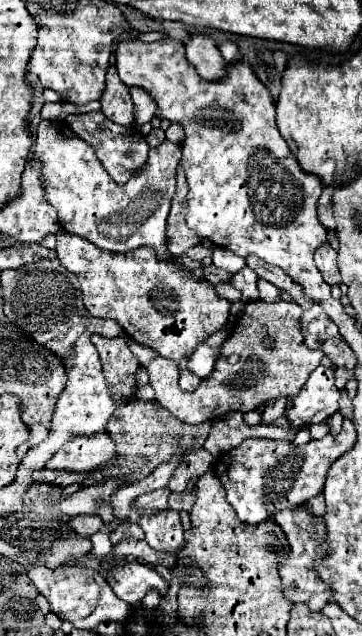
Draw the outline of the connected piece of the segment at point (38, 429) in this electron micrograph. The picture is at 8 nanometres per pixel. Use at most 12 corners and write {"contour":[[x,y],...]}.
{"contour":[[35,423],[31,431],[29,445],[37,445],[47,437],[47,427]]}

